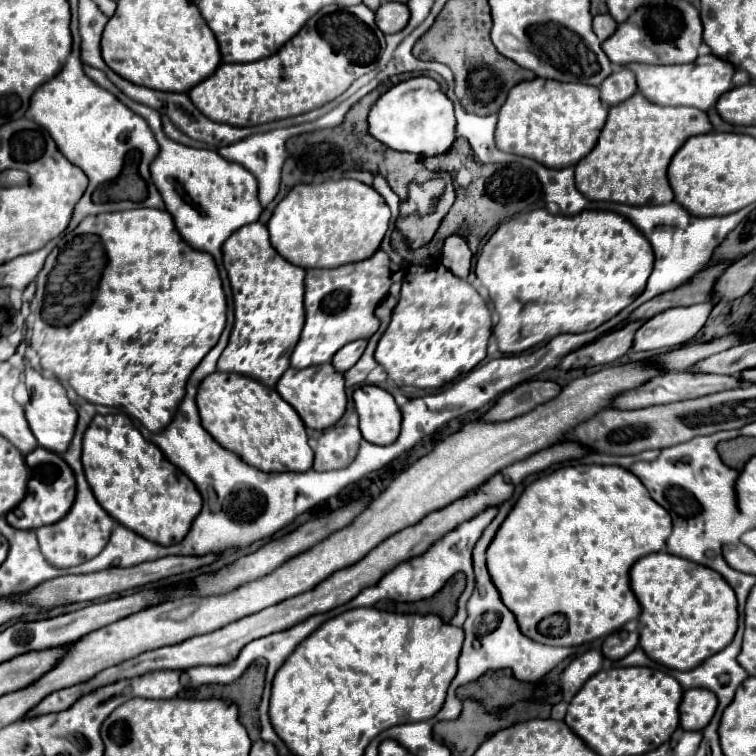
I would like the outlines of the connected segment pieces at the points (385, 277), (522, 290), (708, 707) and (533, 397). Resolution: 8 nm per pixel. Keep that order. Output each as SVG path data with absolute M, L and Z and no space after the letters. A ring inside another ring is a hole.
M379 249L369 259L349 263L349 265L343 265L337 269L307 269L307 275L305 275L305 327L303 327L299 343L291 355L291 367L307 369L307 367L329 363L333 359L333 355L349 341L369 339L379 329L379 319L375 317L375 309L387 297L391 285L393 285L391 259L383 249Z
M535 209L535 211L527 213L527 215L521 215L517 219L511 219L507 223L499 225L499 229L485 243L485 247L481 251L481 257L477 259L475 273L477 273L479 281L489 289L489 295L491 295L491 299L495 303L495 311L499 313L499 323L493 329L495 337L499 339L499 349L503 353L523 353L523 351L531 349L533 345L537 345L541 341L553 339L559 333L591 331L591 329L597 329L599 325L603 325L605 321L609 321L611 317L615 317L619 311L623 311L627 305L631 305L641 295L641 291L645 291L647 279L649 279L649 275L653 271L653 261L655 261L655 255L653 255L651 243L645 239L645 235L627 217L623 217L619 213L587 209L587 211L581 211L577 215L551 215L545 209Z
M687 689L683 693L683 701L679 705L681 727L689 731L701 731L709 725L715 715L717 697L707 689Z
M529 381L521 387L515 387L513 391L505 393L497 405L483 415L485 421L499 421L499 419L511 419L517 415L523 415L537 405L545 403L547 399L555 399L557 393L561 393L561 385L555 381Z

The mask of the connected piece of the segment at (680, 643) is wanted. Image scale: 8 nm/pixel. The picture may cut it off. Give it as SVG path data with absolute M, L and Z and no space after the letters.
M651 553L631 567L631 589L643 607L639 645L659 665L691 671L733 641L737 597L717 571L671 553Z

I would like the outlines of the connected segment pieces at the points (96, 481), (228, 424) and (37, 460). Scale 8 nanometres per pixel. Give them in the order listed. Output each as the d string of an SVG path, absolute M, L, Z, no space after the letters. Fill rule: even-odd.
M123 413L95 415L83 435L83 469L99 505L121 525L159 545L179 543L201 511L201 493L157 445L147 441Z
M217 371L201 381L199 391L197 391L197 407L199 407L199 415L201 415L201 423L203 423L205 431L209 431L211 437L221 447L239 455L247 465L253 465L255 469L265 471L265 473L285 473L285 471L303 473L313 467L315 455L307 443L309 439L307 439L305 425L303 425L301 417L297 415L297 411L293 407L289 407L289 403L285 399L281 399L281 395L275 389L269 389L255 379L241 377L237 373L219 373Z
M43 447L33 449L25 457L25 461L29 465L27 495L13 511L9 511L9 515L5 515L5 519L15 529L39 529L43 525L53 525L61 521L61 517L67 515L75 499L75 479L71 467L57 453L47 451Z

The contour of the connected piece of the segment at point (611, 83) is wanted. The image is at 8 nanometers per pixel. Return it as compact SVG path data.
M625 67L615 69L613 75L609 75L609 79L605 79L605 83L601 83L601 87L599 87L601 103L605 107L617 105L617 103L629 99L629 95L633 95L635 91L637 91L635 75Z

